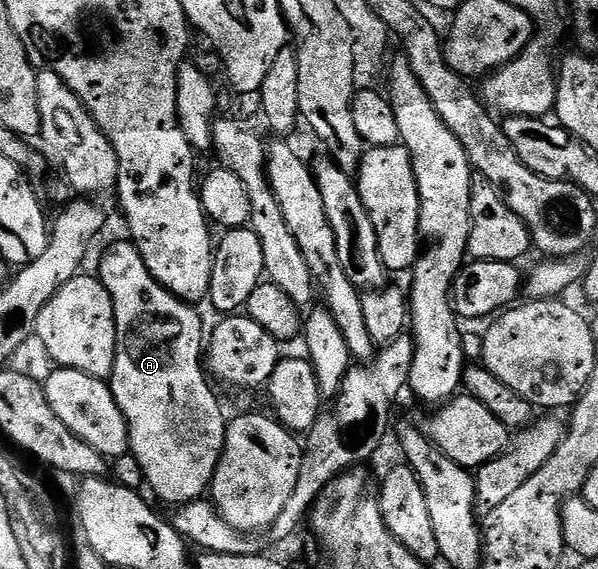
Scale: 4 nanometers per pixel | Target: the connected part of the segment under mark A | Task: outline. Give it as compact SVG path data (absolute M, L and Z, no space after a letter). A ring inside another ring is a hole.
M132 241L115 243L108 248L104 258L101 260L97 277L109 292L109 296L113 300L113 308L115 309L115 363L109 375L109 385L127 421L130 453L134 454L135 459L141 464L143 477L149 490L151 486L152 492L161 501L182 504L192 502L195 499L202 499L208 493L211 478L214 476L215 469L219 463L219 457L223 454L228 419L226 417L223 418L223 410L219 407L219 402L215 399L214 392L211 391L212 383L209 381L208 375L205 373L204 363L201 361L201 347L205 342L205 330L203 334L203 322L199 319L198 312L195 311L198 309L194 305L184 302L182 298L176 298L161 283L156 282L151 277L149 268L145 268L145 264L141 260L139 249L135 247L135 243Z

